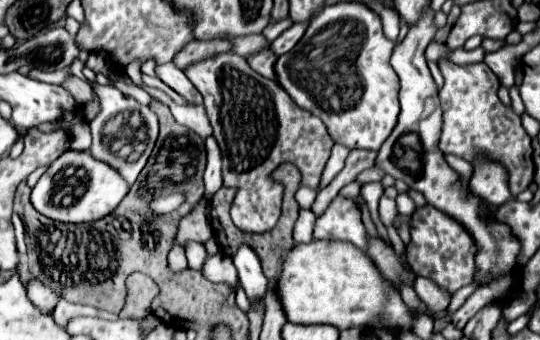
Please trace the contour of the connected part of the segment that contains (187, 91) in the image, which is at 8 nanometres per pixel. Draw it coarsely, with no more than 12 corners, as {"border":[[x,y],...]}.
{"border":[[172,62],[158,64],[156,76],[182,94],[202,104],[200,92]]}

